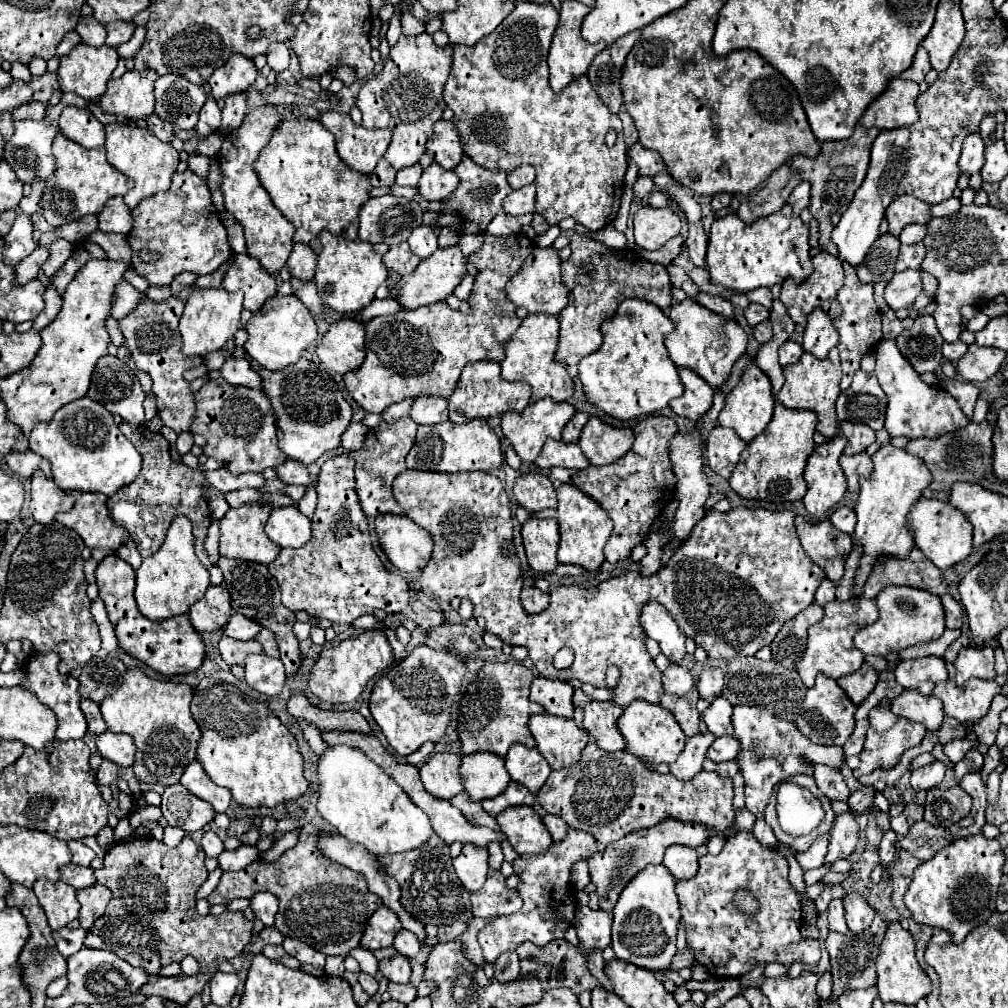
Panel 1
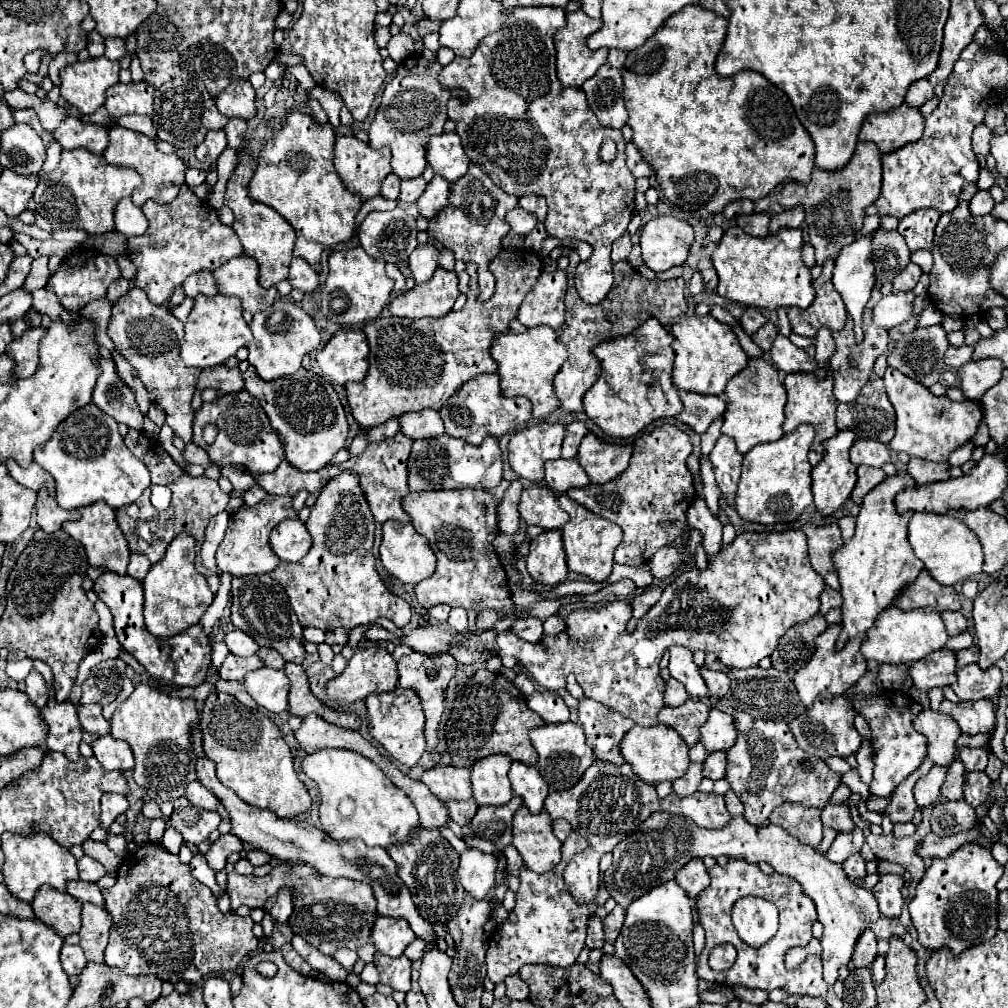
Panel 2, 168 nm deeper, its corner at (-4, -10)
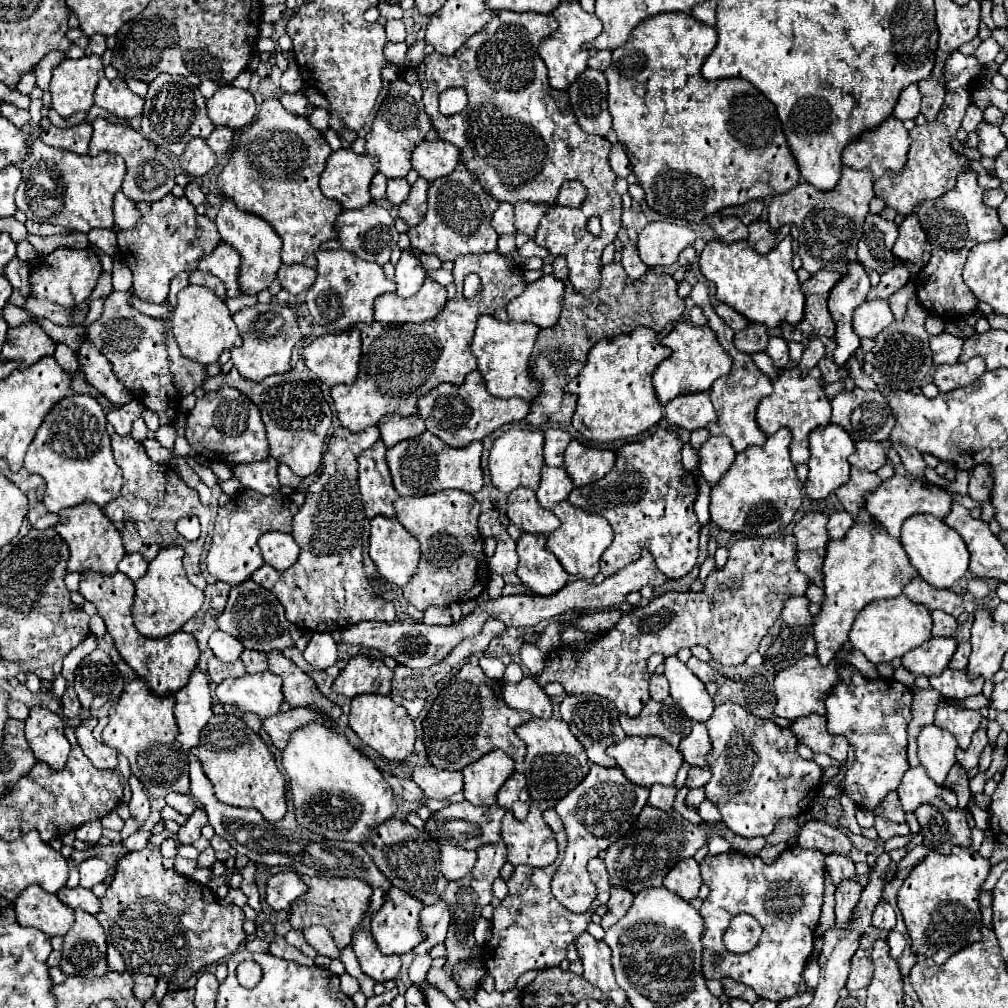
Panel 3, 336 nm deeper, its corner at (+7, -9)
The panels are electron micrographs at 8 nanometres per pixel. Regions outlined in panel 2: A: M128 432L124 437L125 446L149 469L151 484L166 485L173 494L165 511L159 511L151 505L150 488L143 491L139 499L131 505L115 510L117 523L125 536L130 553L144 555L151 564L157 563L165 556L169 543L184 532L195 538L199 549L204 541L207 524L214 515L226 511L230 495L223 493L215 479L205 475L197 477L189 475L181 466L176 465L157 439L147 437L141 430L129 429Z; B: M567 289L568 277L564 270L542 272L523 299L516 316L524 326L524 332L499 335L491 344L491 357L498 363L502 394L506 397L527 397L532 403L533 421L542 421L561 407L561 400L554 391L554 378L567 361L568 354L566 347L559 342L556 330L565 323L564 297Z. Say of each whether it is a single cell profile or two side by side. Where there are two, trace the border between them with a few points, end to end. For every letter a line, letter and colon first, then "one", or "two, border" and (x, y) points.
A: one
B: two, border (525, 329), (539, 324), (547, 324), (555, 330)

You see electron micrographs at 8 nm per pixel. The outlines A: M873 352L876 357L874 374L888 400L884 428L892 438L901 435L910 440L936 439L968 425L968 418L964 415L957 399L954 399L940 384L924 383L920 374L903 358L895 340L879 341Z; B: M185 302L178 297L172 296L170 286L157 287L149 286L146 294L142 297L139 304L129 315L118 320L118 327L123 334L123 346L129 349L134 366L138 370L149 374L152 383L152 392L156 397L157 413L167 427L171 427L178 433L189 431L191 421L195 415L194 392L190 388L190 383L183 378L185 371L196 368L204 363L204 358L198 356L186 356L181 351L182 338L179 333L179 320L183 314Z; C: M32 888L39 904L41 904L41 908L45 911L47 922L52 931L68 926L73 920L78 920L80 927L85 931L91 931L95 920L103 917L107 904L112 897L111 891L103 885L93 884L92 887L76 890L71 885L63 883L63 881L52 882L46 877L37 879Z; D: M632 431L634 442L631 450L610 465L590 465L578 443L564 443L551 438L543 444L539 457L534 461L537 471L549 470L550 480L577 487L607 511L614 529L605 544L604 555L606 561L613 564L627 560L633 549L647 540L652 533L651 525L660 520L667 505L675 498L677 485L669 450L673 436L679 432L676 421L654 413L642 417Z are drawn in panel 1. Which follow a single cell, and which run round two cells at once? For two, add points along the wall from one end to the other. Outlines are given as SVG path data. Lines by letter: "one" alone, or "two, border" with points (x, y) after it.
A: one
B: two, border (145, 294), (150, 300), (157, 301), (171, 296)
C: two, border (76, 890), (75, 895), (80, 905), (78, 919)
D: two, border (589, 466), (581, 469), (554, 466), (548, 469)

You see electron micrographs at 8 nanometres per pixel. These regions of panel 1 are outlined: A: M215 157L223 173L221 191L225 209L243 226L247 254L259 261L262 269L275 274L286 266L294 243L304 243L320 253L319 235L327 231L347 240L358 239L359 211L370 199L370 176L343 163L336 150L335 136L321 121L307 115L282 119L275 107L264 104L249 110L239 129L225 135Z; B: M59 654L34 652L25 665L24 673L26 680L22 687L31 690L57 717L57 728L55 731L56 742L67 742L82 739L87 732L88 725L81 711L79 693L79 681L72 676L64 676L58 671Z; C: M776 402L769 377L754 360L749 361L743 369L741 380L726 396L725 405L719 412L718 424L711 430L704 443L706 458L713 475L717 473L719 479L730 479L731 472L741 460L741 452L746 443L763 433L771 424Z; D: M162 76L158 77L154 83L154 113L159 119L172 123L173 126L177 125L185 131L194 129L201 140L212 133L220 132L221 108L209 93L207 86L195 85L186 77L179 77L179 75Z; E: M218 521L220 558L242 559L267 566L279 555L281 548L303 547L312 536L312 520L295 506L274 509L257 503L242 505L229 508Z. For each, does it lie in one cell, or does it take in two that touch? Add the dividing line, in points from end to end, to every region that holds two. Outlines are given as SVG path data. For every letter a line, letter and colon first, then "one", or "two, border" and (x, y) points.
A: two, border (282, 119), (270, 133), (252, 167), (274, 206), (294, 227), (294, 242)
B: one
C: two, border (718, 424), (729, 427), (745, 443)
D: two, border (209, 93), (206, 101), (201, 106), (194, 129)
E: two, border (272, 508), (264, 524), (264, 533), (273, 542), (282, 547)

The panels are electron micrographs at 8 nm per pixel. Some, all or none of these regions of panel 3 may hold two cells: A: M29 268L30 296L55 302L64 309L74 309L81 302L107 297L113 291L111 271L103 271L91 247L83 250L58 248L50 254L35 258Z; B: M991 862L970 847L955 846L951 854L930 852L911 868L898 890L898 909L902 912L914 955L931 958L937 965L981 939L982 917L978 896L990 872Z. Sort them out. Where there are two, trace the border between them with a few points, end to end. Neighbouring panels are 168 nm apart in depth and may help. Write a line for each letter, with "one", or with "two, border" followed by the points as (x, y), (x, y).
A: two, border (103, 271), (97, 278), (88, 300)
B: one

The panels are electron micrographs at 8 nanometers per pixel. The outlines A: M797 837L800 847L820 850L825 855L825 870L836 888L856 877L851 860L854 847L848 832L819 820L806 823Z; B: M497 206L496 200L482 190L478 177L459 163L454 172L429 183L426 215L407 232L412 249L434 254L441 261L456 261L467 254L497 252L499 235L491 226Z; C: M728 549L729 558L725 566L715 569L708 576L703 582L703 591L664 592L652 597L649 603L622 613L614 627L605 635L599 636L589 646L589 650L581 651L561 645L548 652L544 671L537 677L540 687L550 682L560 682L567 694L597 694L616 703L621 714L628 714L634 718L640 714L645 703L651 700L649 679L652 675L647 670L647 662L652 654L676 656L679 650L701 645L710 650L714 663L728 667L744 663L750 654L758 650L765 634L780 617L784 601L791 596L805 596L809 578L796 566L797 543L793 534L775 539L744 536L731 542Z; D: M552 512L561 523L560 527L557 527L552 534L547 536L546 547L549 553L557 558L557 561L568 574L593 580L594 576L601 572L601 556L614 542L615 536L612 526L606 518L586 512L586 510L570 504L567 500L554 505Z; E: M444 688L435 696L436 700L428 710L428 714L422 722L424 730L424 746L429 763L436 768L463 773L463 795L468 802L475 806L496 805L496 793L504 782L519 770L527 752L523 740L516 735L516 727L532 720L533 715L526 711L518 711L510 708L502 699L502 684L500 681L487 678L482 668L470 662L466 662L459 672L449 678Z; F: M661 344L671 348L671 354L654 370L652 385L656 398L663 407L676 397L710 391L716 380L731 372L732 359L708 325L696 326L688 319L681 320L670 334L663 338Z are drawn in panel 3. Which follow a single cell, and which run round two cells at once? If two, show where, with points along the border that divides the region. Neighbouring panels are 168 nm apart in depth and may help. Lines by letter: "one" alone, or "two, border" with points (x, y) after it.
A: two, border (825, 855), (831, 853), (850, 857)
B: one
C: one
D: one
E: two, border (516, 765), (500, 748), (497, 748), (491, 749), (460, 770)
F: one

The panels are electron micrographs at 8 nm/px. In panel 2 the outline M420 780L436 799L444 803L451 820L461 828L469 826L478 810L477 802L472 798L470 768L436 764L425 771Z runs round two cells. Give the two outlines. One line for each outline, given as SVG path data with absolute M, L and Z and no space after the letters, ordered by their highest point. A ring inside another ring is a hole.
M436 764L432 769L425 771L420 780L429 792L444 804L472 798L470 768Z
M475 798L467 799L467 801L450 801L444 804L448 809L451 820L460 825L461 828L468 827L473 817L477 813L478 806Z

